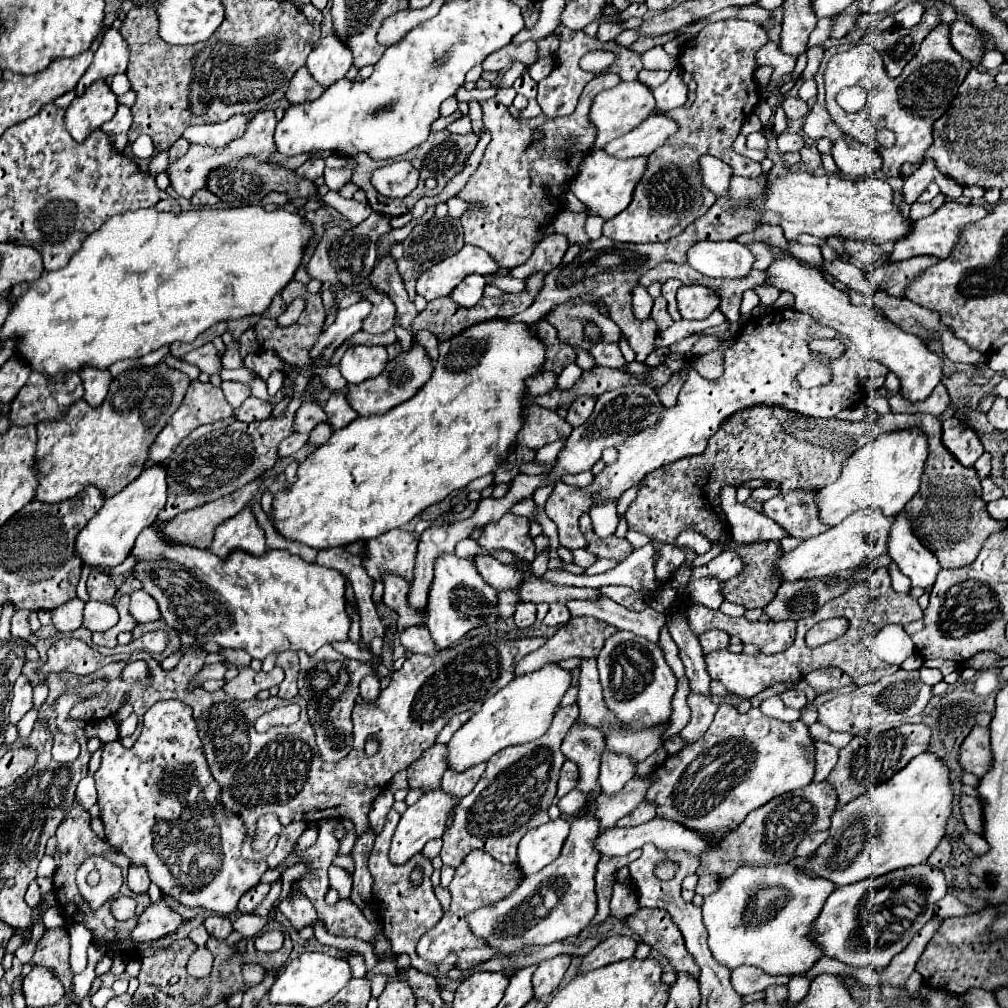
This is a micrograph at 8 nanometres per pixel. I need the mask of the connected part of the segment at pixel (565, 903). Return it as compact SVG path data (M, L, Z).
M581 809L571 819L571 833L561 855L553 863L543 867L539 873L525 877L521 885L505 897L505 901L497 901L491 907L467 915L473 933L497 947L499 955L513 953L529 943L545 945L579 935L597 915L597 897L595 891L591 893L591 887L595 887L595 867L599 861L593 841L597 841L599 831L601 827L597 825L597 819Z

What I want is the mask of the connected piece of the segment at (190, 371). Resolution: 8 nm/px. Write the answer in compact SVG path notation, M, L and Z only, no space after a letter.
M165 356L163 358L163 362L167 363L169 367L173 367L185 373L191 381L197 380L200 375L200 370L185 361L177 360L176 358L169 358L169 356Z

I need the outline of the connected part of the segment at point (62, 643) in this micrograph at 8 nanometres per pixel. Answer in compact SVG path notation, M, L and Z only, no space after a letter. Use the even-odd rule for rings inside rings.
M59 639L47 651L47 661L37 669L39 675L47 677L51 673L77 673L87 675L97 671L99 667L111 661L128 660L128 654L116 654L113 657L103 657L97 651L89 649L89 645L79 643L79 639Z

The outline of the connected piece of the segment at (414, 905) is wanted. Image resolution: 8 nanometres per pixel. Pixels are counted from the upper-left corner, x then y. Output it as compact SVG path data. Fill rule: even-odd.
M391 809L387 813L387 821L385 821L385 827L383 831L377 835L375 839L373 849L369 854L369 871L373 875L373 889L371 889L371 903L377 907L379 911L379 921L383 925L383 931L385 931L385 937L391 941L393 945L393 951L399 955L399 953L407 953L411 957L411 964L417 970L431 974L437 983L449 991L455 991L461 981L453 981L447 977L447 971L451 967L455 967L457 957L455 955L449 955L447 959L441 961L441 963L431 963L425 960L421 960L417 953L415 953L415 945L419 941L419 937L431 929L443 915L443 909L441 909L441 903L437 901L435 893L433 893L433 885L431 885L431 873L433 873L433 865L431 865L431 859L427 859L423 853L417 853L413 855L405 865L393 865L389 861L389 845L391 845L391 837L395 833L395 827L399 823L399 813L395 809ZM421 865L425 869L425 879L423 883L417 887L417 889L411 889L411 883L409 883L409 873L413 871L413 867Z

